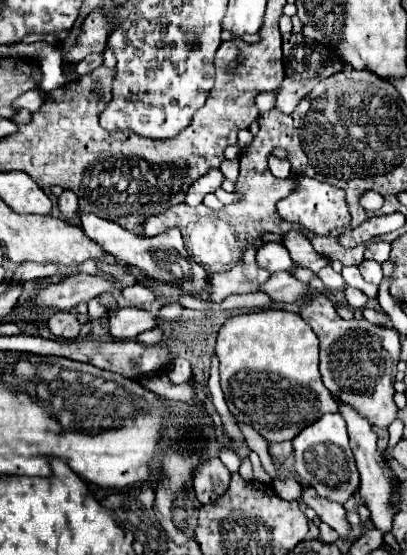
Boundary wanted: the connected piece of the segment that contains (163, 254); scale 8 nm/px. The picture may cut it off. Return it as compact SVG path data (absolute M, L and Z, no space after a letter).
M80 213L80 221L82 221L84 233L90 239L94 239L96 243L100 243L116 259L120 259L120 263L138 265L138 267L142 267L142 271L146 271L150 277L154 277L160 283L172 283L176 287L184 287L190 281L192 263L190 263L186 249L182 247L182 235L176 227L172 227L160 235L154 235L154 237L140 237L140 235L134 235L134 233L122 229L116 223L96 217L94 213Z

